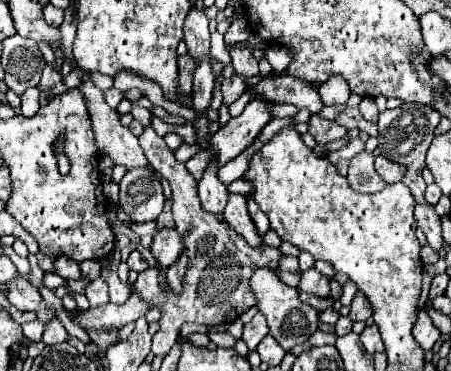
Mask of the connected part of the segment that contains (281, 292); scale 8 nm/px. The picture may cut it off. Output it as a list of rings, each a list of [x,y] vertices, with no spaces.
[[[266,268],[254,270],[254,276],[250,276],[250,288],[252,288],[252,294],[256,296],[258,310],[268,320],[270,334],[278,340],[278,344],[286,352],[290,348],[294,348],[296,344],[304,344],[308,340],[308,336],[316,332],[316,328],[318,328],[318,310],[312,308],[312,306],[308,306],[308,304],[304,304],[298,298],[298,290],[292,288],[292,286],[288,286],[288,284],[284,284],[278,278],[276,270],[266,270]]]

